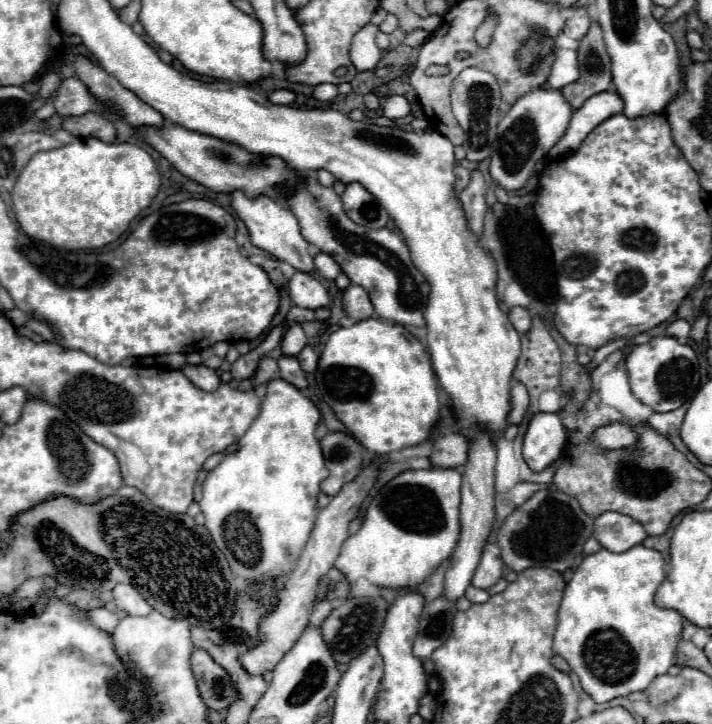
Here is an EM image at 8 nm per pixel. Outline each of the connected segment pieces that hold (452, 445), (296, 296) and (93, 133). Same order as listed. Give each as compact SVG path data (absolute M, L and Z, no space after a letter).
M450 433L442 435L434 441L432 453L430 453L430 463L434 467L444 467L444 469L454 469L464 465L468 459L468 443L460 439L460 435Z
M296 271L292 279L288 281L290 287L290 297L294 305L306 307L306 309L318 309L318 307L328 307L330 305L330 295L328 289L322 285L320 279Z
M84 113L80 117L66 117L62 127L76 137L98 137L106 143L112 143L116 139L114 121L106 115Z

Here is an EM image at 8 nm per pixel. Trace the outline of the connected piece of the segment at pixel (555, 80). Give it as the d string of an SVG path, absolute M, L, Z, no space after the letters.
M558 49L556 51L556 61L552 65L550 77L548 77L548 87L550 89L562 89L568 83L574 83L580 77L578 69L578 55L576 51L568 49Z

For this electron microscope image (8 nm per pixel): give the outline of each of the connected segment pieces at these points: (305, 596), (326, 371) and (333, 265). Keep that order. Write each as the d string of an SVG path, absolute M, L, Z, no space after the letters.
M364 465L360 475L352 483L346 483L342 487L342 491L338 495L334 495L332 501L318 513L316 525L314 525L310 539L298 559L296 569L288 575L286 583L278 589L278 601L276 601L274 609L266 617L260 619L256 647L248 649L246 653L242 653L238 657L240 665L248 671L248 675L262 675L266 669L276 667L276 663L284 657L284 651L288 651L288 647L292 647L292 643L296 643L296 639L300 637L300 631L304 631L304 627L308 625L308 619L310 619L314 603L316 603L318 583L320 583L322 575L326 575L328 569L332 569L336 557L340 555L340 547L342 547L344 539L348 539L348 523L350 523L350 519L358 517L360 507L362 507L368 491L374 485L374 477L376 477L376 467Z
M370 317L354 323L352 327L340 327L334 331L326 341L318 363L318 387L326 403L334 409L336 417L350 429L350 433L376 455L388 455L428 441L436 421L440 419L440 389L436 375L432 375L428 351L416 337L406 335L412 333L404 325Z
M316 253L314 257L314 267L316 267L316 273L322 277L322 279L328 279L328 281L334 281L336 275L340 273L340 267L338 263L326 255L326 253Z

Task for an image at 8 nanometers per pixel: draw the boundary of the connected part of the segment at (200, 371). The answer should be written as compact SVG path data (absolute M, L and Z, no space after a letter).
M184 365L180 367L180 371L202 391L216 391L216 387L220 385L220 377L216 375L214 369L206 367L206 365Z

